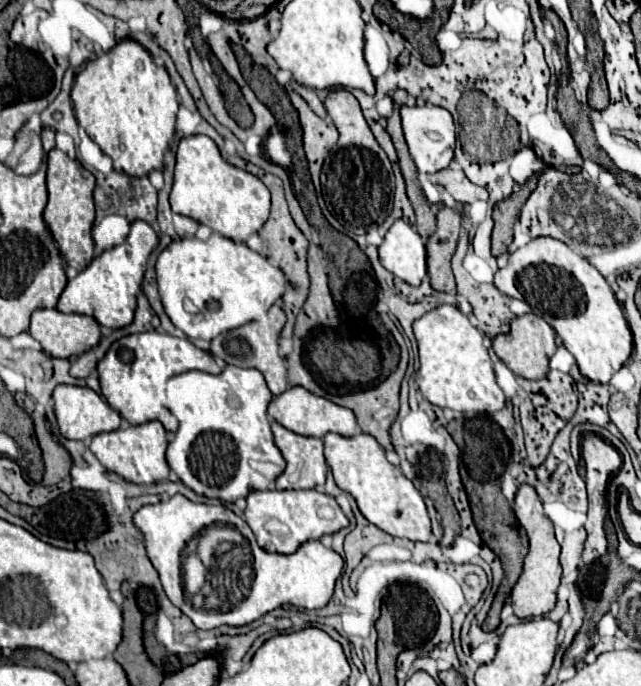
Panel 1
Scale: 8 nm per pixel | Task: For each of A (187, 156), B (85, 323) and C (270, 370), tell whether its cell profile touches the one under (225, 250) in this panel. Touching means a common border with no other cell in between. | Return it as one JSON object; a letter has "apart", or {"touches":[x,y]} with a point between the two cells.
{"A":{"touches":[229,238]},"B":"apart","C":{"touches":[239,326]}}

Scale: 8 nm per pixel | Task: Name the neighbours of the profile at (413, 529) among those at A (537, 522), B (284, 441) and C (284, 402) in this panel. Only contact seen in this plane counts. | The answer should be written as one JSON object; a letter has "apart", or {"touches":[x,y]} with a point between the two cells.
{"A":"apart","B":{"touches":[324,456]},"C":{"touches":[341,434]}}

